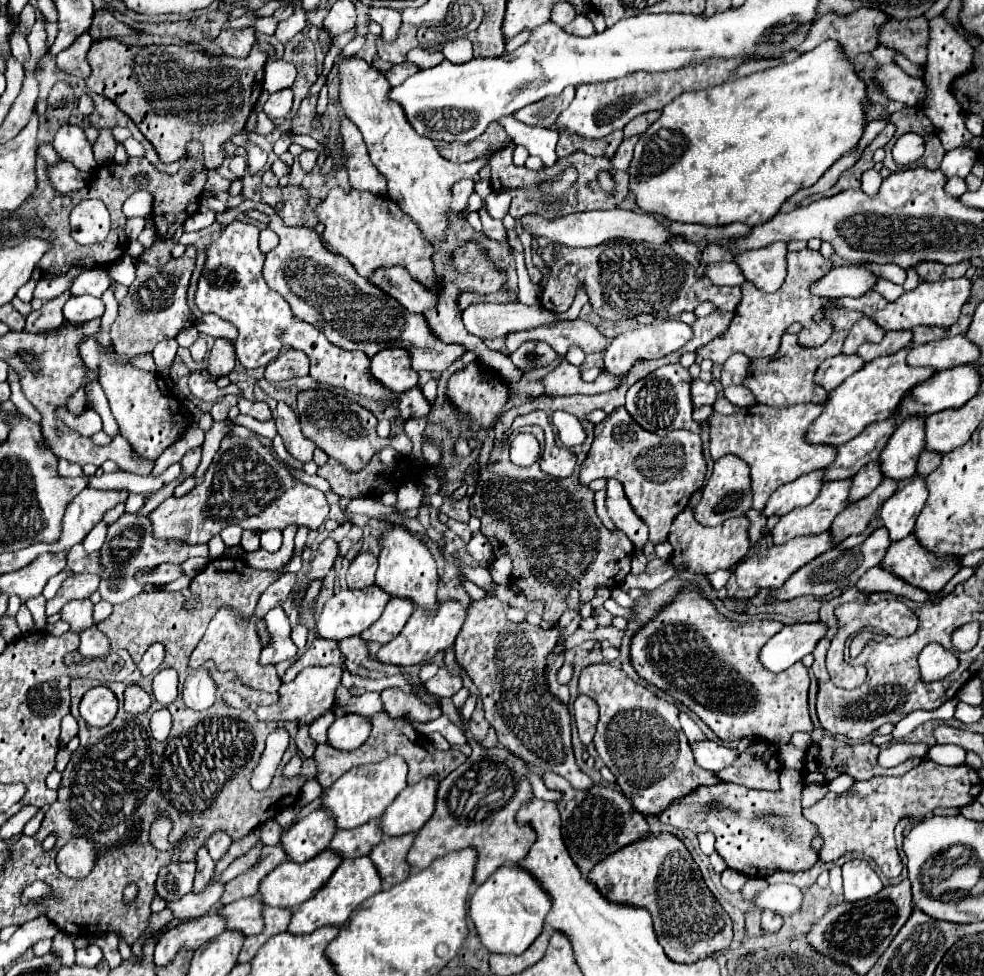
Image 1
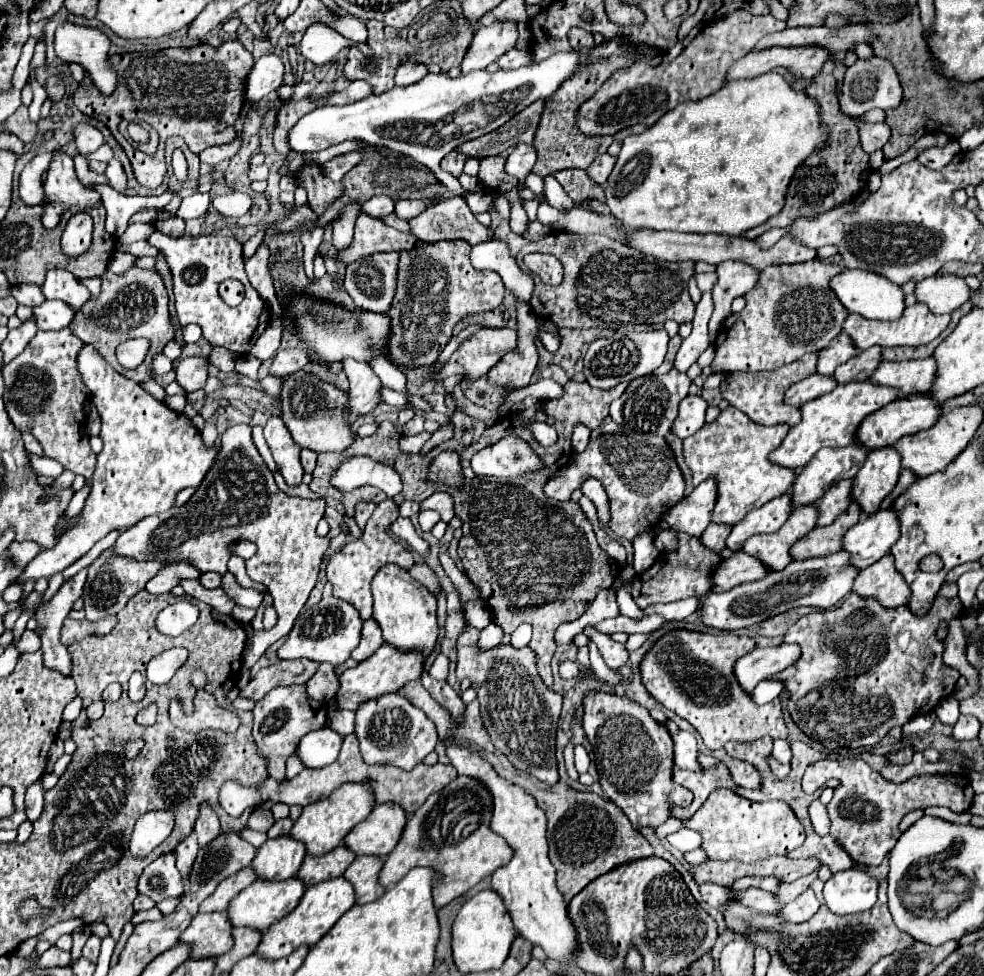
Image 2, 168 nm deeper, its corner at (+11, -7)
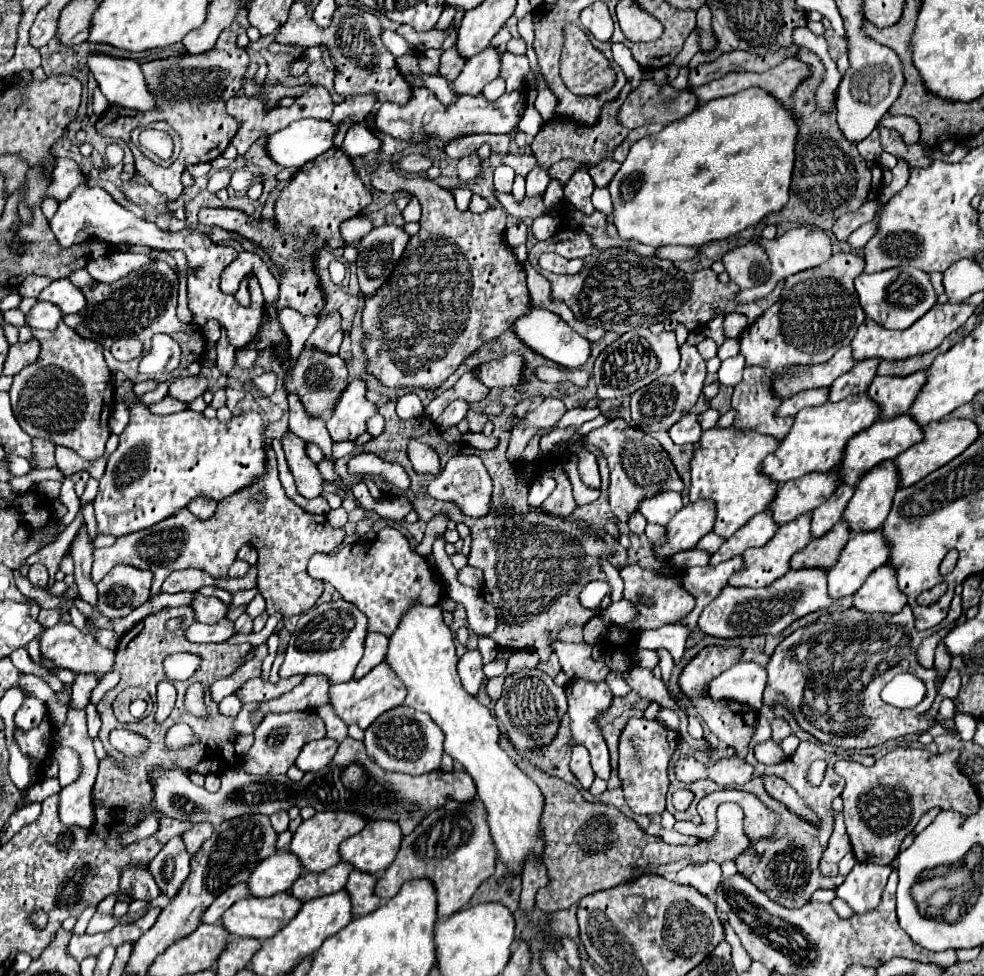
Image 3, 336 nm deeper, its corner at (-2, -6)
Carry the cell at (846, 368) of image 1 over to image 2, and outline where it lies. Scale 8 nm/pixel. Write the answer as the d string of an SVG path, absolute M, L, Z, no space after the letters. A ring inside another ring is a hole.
M810 374L810 376L806 376L804 380L796 382L794 386L790 386L786 390L784 402L792 404L792 406L802 406L802 404L806 404L806 402L810 402L818 396L824 396L824 394L832 392L836 386L838 386L838 382L832 376Z

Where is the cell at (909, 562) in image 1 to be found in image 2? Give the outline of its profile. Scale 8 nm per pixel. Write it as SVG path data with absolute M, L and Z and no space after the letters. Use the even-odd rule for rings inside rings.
M890 554L862 570L852 592L860 596L874 596L886 608L896 608L910 600L910 586L906 586L906 580L902 580L902 574L898 574Z

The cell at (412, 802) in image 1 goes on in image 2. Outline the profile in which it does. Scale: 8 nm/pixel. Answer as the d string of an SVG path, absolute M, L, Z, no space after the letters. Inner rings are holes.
M378 804L364 822L352 828L344 844L358 856L374 854L384 858L396 848L406 822L406 810L400 804Z

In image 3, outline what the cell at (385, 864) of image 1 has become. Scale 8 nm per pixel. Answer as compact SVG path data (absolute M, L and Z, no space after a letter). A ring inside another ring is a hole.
M351 871L347 885L345 885L345 891L351 897L351 905L353 905L351 915L353 917L367 915L381 905L381 899L373 893L375 883L377 883L375 875L369 875L363 871Z

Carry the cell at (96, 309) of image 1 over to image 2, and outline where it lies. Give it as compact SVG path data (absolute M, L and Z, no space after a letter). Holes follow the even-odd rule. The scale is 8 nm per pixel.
M46 300L44 304L40 304L32 310L34 310L40 330L68 328L70 322L74 320L74 314L76 314L76 310L70 310L70 306L66 306L64 302L58 302L58 300Z

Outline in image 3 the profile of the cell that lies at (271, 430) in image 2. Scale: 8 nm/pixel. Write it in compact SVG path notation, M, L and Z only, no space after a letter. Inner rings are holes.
M287 433L283 439L283 451L289 463L289 469L295 477L295 485L297 491L305 497L305 499L313 499L319 497L323 491L323 479L319 475L317 465L307 457L305 453L305 441L299 439L293 433Z

